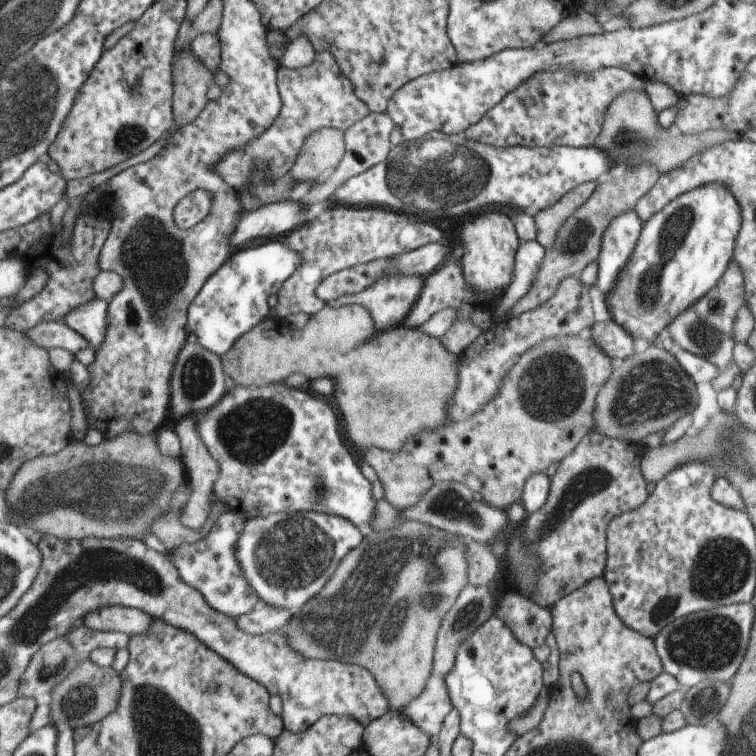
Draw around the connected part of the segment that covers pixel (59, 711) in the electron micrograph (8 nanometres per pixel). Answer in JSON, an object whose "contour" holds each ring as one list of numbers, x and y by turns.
{"contour":[[91,658,84,659,63,682,55,685,53,704,51,704,53,706,52,723,58,728,60,728,59,724,69,724,68,727,76,729,99,722,116,709,121,689,120,673,113,666,102,667]]}

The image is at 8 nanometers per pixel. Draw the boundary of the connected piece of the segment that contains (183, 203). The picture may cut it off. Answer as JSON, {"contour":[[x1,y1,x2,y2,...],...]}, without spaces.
{"contour":[[199,189,188,194,176,206,177,224,182,229,190,229,203,222,209,216,214,201,210,190]]}

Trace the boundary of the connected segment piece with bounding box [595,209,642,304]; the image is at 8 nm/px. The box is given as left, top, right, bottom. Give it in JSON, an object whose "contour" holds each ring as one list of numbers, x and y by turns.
{"contour":[[634,209,627,213,613,217,607,230,601,238,599,256,596,258,598,266,596,272,596,286,606,304,606,296,613,288,617,273,624,267,636,243,642,220]]}

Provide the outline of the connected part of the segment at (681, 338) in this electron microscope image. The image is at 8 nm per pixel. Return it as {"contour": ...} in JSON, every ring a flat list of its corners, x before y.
{"contour":[[733,261,711,290,672,320,668,336,679,348,709,360,717,370,723,370,732,358,731,350,735,345,733,323,737,310,744,305,744,297,745,280,739,263]]}

